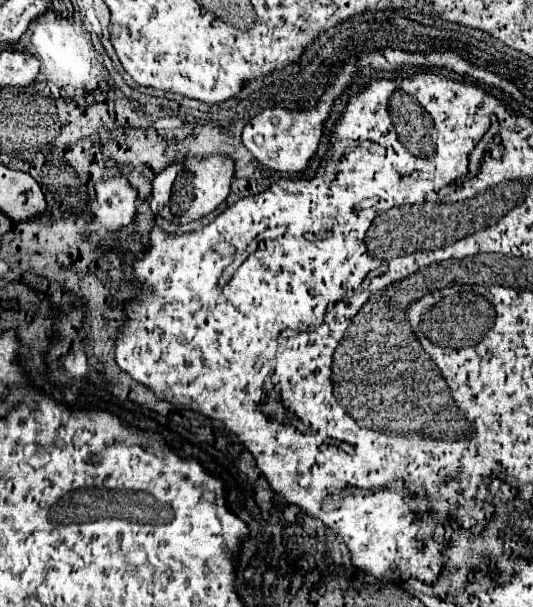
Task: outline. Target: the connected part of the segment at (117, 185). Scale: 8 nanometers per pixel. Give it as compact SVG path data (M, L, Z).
M124 176L104 178L96 184L98 210L88 230L118 230L128 226L136 214L136 190Z

